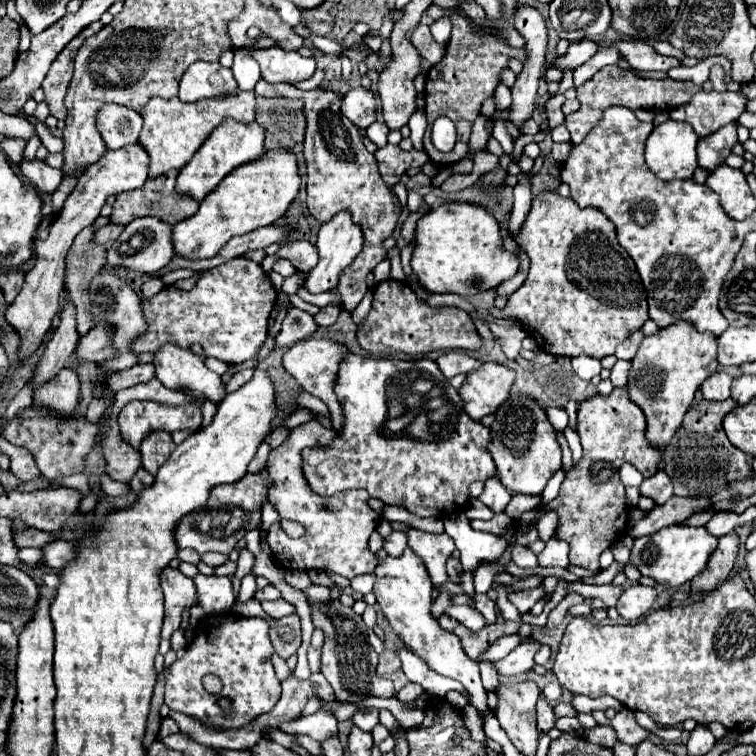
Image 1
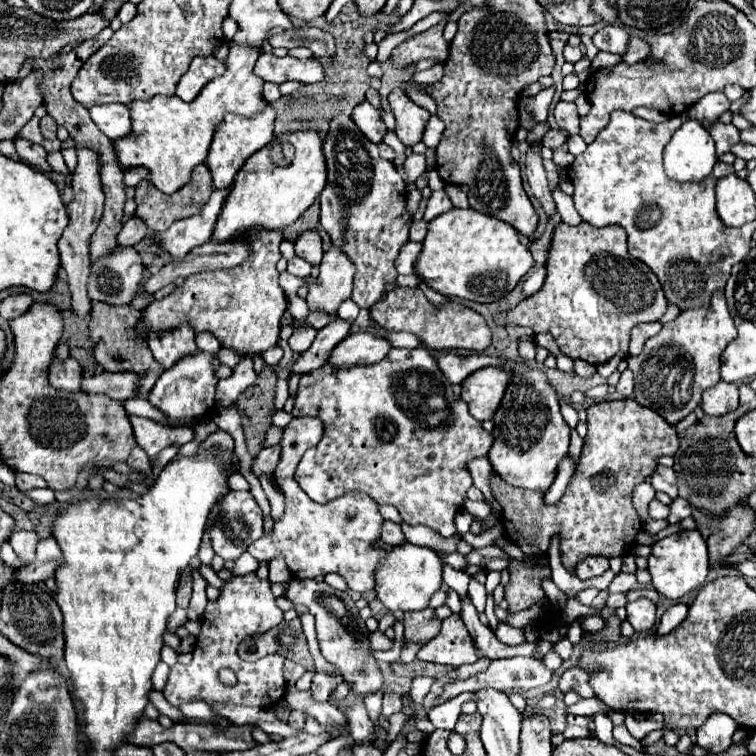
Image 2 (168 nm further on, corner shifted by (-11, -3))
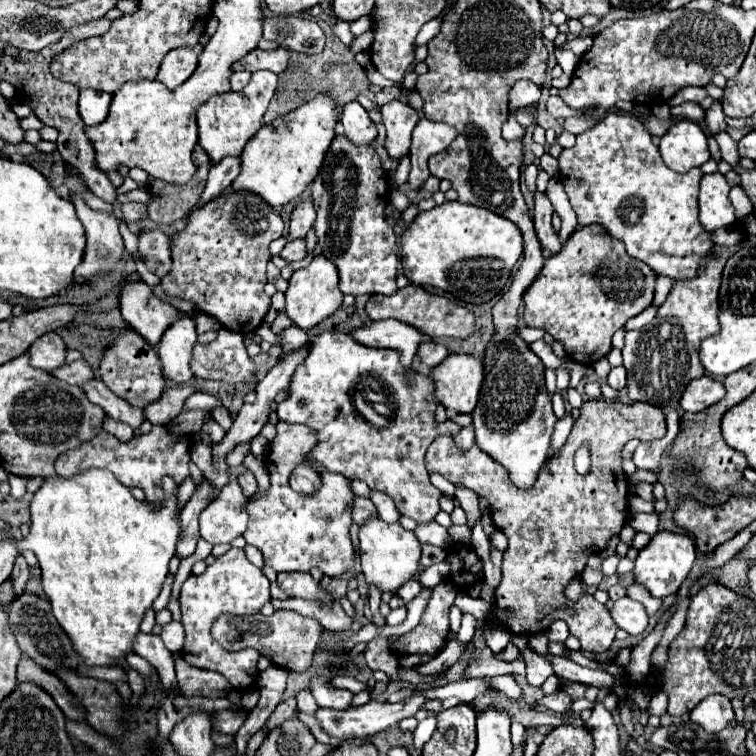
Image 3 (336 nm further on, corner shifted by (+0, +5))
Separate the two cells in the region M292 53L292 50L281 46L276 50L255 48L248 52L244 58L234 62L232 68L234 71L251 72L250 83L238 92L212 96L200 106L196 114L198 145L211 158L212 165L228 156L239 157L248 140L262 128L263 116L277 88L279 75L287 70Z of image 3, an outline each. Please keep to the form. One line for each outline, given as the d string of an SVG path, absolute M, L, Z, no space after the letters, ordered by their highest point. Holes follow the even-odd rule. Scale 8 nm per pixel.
M278 47L276 50L264 50L255 48L248 52L244 58L234 62L232 68L234 71L256 72L258 70L269 70L276 75L287 70L289 61L291 61L292 50L286 47Z
M269 70L252 73L250 83L238 92L230 91L215 95L200 106L197 118L198 145L211 158L212 165L228 156L239 157L245 144L263 125L263 116L277 88L279 75Z

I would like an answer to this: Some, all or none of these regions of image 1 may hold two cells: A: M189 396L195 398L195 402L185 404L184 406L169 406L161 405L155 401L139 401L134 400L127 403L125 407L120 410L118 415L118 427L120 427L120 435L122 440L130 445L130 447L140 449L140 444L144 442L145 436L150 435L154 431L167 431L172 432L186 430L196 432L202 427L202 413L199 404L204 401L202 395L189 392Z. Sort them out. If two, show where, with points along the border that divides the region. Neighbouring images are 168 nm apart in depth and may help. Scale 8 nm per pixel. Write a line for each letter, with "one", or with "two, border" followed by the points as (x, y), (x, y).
A: one

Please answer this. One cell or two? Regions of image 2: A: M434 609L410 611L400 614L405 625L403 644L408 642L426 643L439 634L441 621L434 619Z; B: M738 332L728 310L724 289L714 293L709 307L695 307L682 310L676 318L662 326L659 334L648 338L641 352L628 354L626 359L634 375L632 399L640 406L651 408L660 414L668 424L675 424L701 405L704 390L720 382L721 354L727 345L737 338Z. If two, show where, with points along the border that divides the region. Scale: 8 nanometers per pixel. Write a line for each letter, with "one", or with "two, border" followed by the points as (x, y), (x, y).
A: one
B: one

